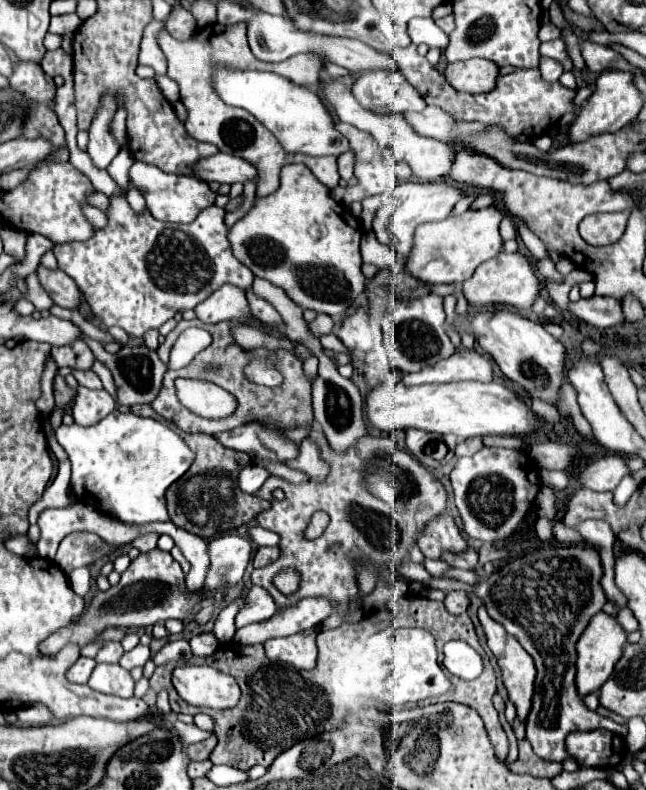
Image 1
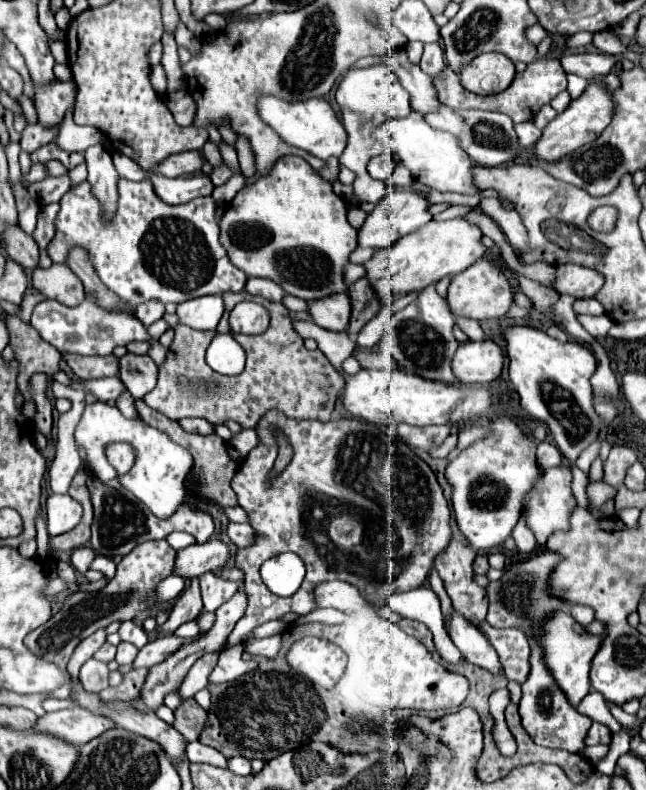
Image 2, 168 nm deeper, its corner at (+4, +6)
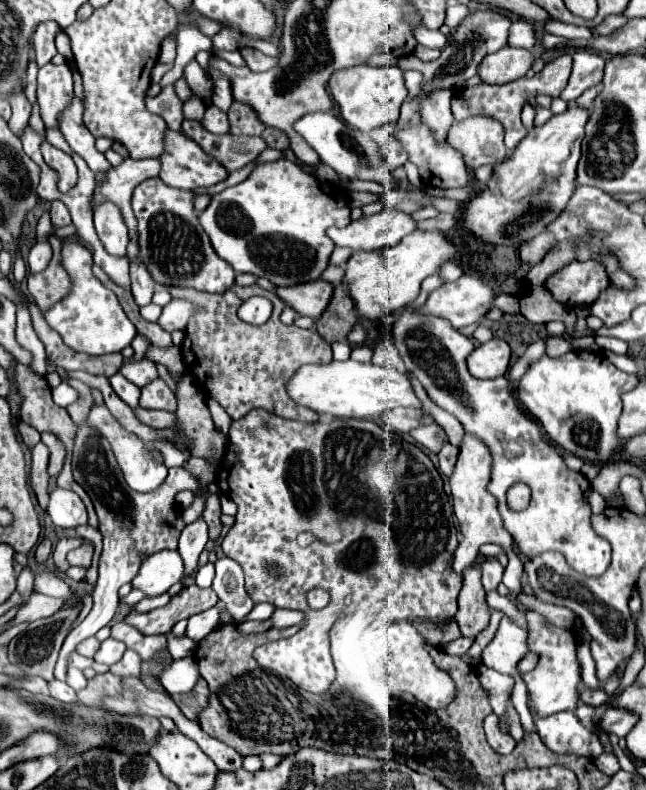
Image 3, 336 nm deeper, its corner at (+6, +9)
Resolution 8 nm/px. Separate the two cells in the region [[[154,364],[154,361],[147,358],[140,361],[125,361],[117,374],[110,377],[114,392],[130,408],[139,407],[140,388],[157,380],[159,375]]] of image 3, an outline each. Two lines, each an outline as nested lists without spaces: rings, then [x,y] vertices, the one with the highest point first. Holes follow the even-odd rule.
[[[143,358],[140,361],[125,361],[120,368],[120,374],[125,378],[139,386],[147,386],[158,378],[158,370],[151,359]]]
[[[120,371],[110,377],[109,381],[121,401],[128,404],[132,409],[139,407],[139,398],[141,396],[139,386],[128,381],[123,374],[120,374]]]

